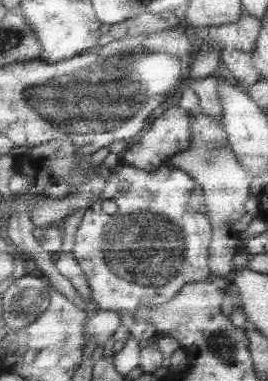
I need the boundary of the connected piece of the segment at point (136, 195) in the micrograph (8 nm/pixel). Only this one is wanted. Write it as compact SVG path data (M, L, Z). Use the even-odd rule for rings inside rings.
M134 166L122 167L122 171L114 170L108 182L101 200L88 210L80 225L73 253L84 267L93 290L93 299L100 309L120 312L123 325L128 327L130 337L141 342L158 334L157 327L153 323L139 319L138 313L142 306L164 305L180 294L185 286L206 282L206 277L210 275L208 246L212 237L212 227L206 215L203 186L183 169L161 166L158 171L149 172ZM122 183L130 184L125 192L120 192ZM106 199L117 203L119 206L117 214L110 216L110 213L104 211L102 202Z

